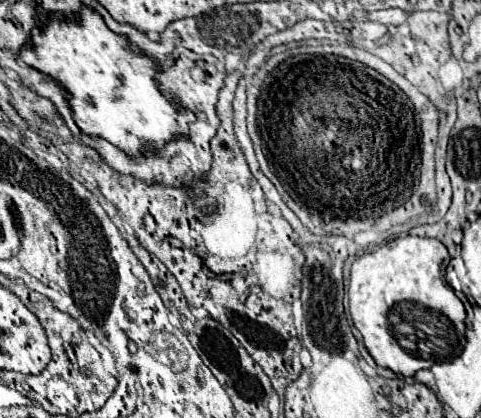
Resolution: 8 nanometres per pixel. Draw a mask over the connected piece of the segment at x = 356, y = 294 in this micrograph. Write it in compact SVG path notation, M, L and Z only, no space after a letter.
M407 235L353 261L349 313L379 367L413 377L419 369L429 369L443 359L451 361L463 351L465 307L443 279L441 263L447 257L441 241Z

